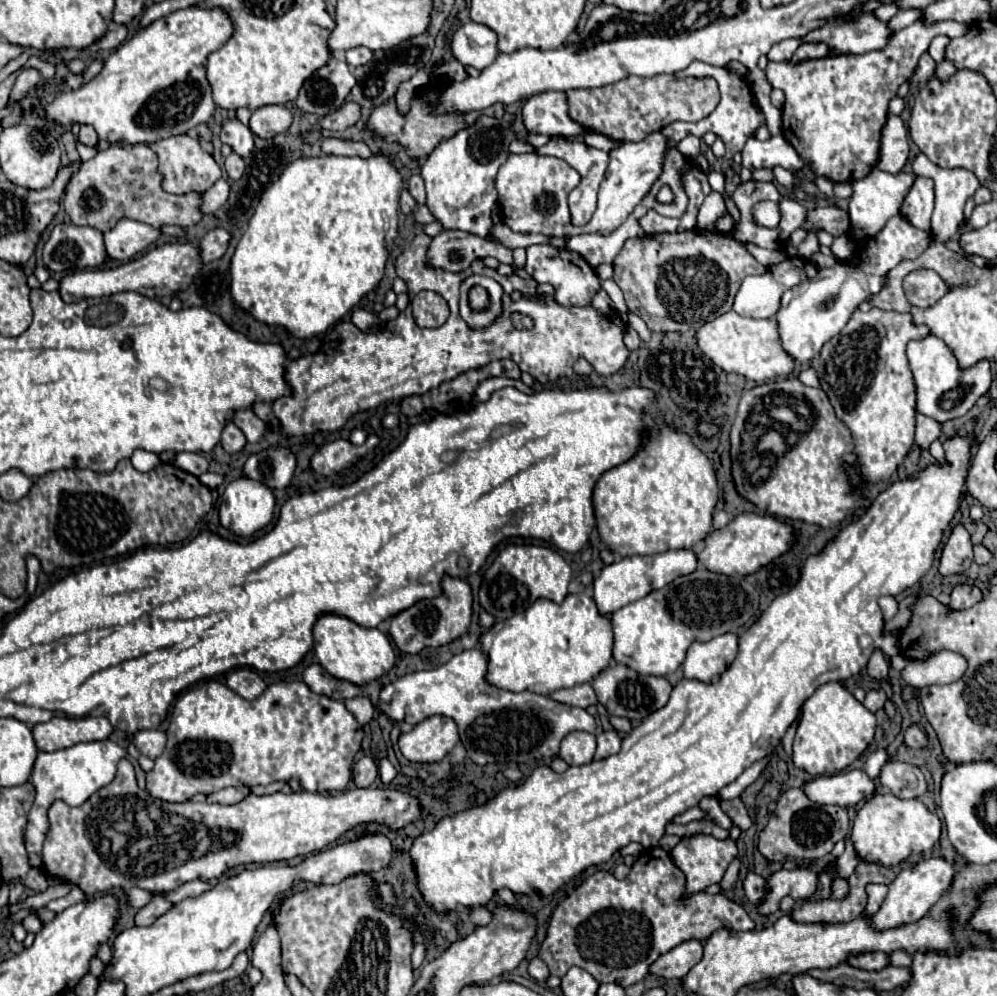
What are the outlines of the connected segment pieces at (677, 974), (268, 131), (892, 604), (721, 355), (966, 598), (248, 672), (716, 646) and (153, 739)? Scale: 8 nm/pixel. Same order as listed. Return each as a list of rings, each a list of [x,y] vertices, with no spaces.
[[[687,940],[679,946],[675,946],[671,952],[665,952],[659,956],[655,964],[651,964],[651,972],[663,978],[677,978],[683,980],[689,970],[701,962],[703,958],[703,946],[699,940]]]
[[[281,104],[279,106],[263,106],[253,112],[249,128],[259,138],[267,140],[267,138],[275,138],[277,134],[287,132],[291,122],[293,122],[293,114],[289,108],[285,108]]]
[[[887,596],[887,598],[881,598],[879,604],[881,604],[881,610],[883,610],[883,618],[891,620],[897,612],[897,600],[893,596]]]
[[[731,310],[715,318],[713,322],[703,324],[703,328],[699,328],[697,332],[697,344],[703,354],[715,360],[715,364],[719,364],[719,368],[723,368],[725,372],[743,374],[745,378],[751,378],[759,384],[775,376],[789,376],[797,368],[795,358],[781,344],[779,326],[773,318],[755,320],[739,316]]]
[[[959,584],[953,588],[951,592],[951,602],[949,602],[949,610],[967,610],[973,604],[977,604],[981,600],[981,590],[977,586],[969,586],[969,584]]]
[[[237,668],[237,670],[233,670],[227,676],[227,686],[235,694],[243,696],[245,700],[257,698],[267,688],[267,684],[261,680],[261,676],[255,670],[251,670],[251,668]]]
[[[723,634],[707,644],[691,644],[687,658],[683,662],[685,678],[713,684],[721,674],[731,666],[737,654],[738,637],[735,634]]]
[[[141,730],[135,734],[135,746],[143,756],[149,756],[151,760],[155,760],[163,752],[165,742],[167,736],[161,730]]]

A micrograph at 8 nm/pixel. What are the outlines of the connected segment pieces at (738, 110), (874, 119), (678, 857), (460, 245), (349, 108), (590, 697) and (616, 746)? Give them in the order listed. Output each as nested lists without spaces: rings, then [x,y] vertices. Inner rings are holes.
[[[693,62],[691,66],[687,66],[683,72],[675,74],[675,76],[679,76],[679,79],[687,78],[687,76],[693,76],[693,78],[715,78],[717,84],[719,84],[721,102],[719,102],[719,106],[717,106],[707,118],[703,118],[703,120],[699,120],[699,122],[695,122],[695,124],[691,124],[691,122],[675,122],[675,124],[669,124],[667,128],[663,128],[661,132],[663,132],[665,136],[671,136],[671,144],[681,142],[681,140],[683,140],[685,136],[689,136],[689,134],[693,134],[693,136],[697,136],[697,138],[703,138],[703,134],[711,130],[711,132],[715,132],[715,134],[725,142],[725,148],[727,148],[725,158],[731,160],[733,154],[737,154],[737,152],[743,150],[747,138],[751,138],[751,136],[755,134],[755,130],[757,130],[761,124],[765,124],[765,116],[761,114],[759,106],[753,104],[753,92],[751,92],[749,82],[747,82],[745,78],[733,74],[731,70],[727,70],[727,68],[717,68],[717,66],[711,66],[711,64],[705,64],[705,62]]]
[[[919,20],[895,32],[883,50],[867,54],[835,54],[803,62],[769,62],[765,76],[773,88],[785,92],[783,136],[817,176],[833,182],[855,182],[865,178],[879,162],[881,130],[887,122],[889,100],[911,76],[921,54],[939,34],[965,36],[967,24],[945,20],[927,28]]]
[[[696,834],[686,837],[671,850],[671,858],[675,866],[687,876],[687,886],[685,886],[685,896],[693,896],[699,892],[705,892],[711,884],[719,884],[727,866],[731,860],[737,856],[737,846],[731,840],[717,840],[712,835]]]
[[[445,230],[437,234],[427,248],[427,264],[447,272],[463,272],[485,256],[513,264],[513,252],[499,240],[481,238],[463,230]]]
[[[347,102],[339,110],[323,116],[317,126],[321,130],[345,130],[353,126],[359,118],[361,118],[361,108],[355,102]]]
[[[577,684],[573,688],[565,688],[565,690],[557,690],[551,694],[553,700],[569,704],[569,706],[579,706],[579,708],[587,708],[593,704],[599,704],[595,690],[591,684]]]
[[[615,730],[609,732],[601,732],[597,736],[597,752],[595,752],[595,760],[603,760],[607,756],[613,756],[621,750],[621,738]]]

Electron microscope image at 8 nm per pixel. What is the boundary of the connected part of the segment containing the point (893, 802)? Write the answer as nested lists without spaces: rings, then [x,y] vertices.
[[[875,794],[857,812],[851,840],[857,854],[865,862],[879,862],[883,866],[897,866],[911,854],[931,852],[941,834],[941,820],[931,814],[921,800],[903,800],[893,794]]]

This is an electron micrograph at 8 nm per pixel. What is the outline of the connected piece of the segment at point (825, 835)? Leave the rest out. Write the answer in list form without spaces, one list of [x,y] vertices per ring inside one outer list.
[[[791,788],[781,794],[769,824],[759,836],[759,850],[765,858],[773,862],[783,862],[787,858],[821,860],[827,858],[833,846],[843,840],[849,832],[849,816],[841,806],[825,806],[809,800],[803,788]]]

